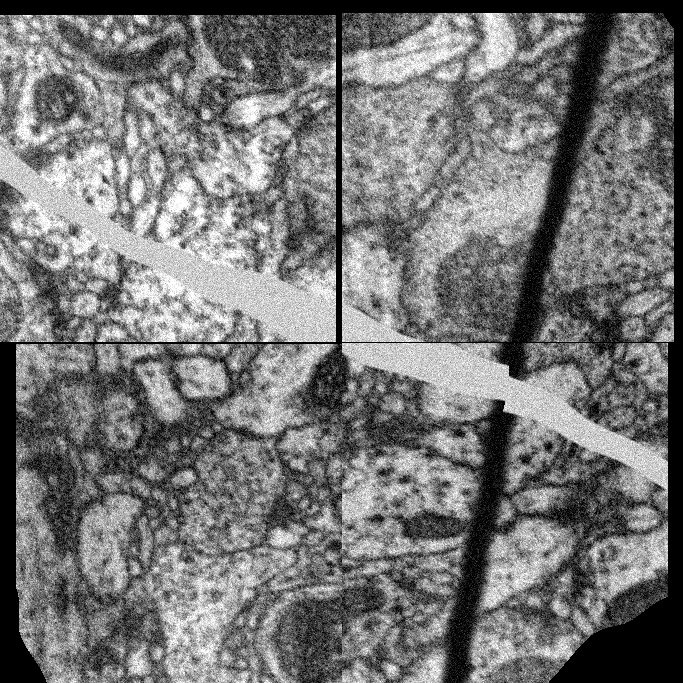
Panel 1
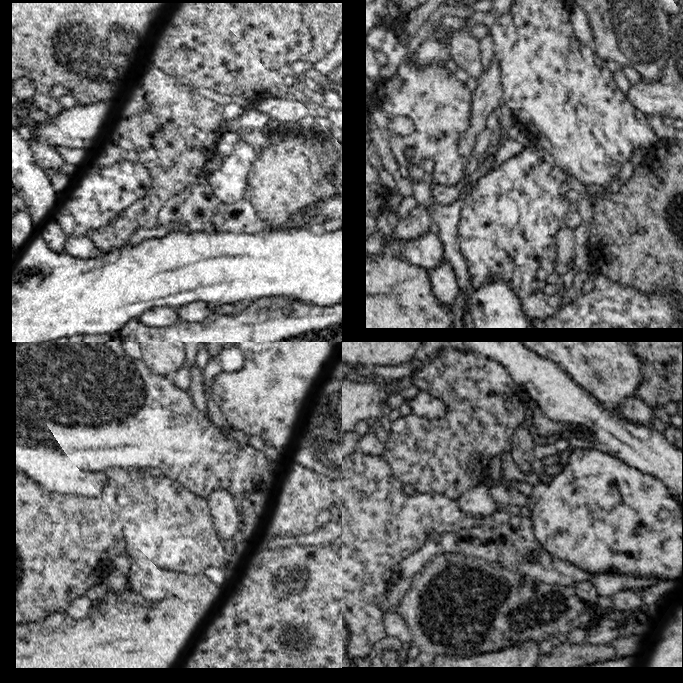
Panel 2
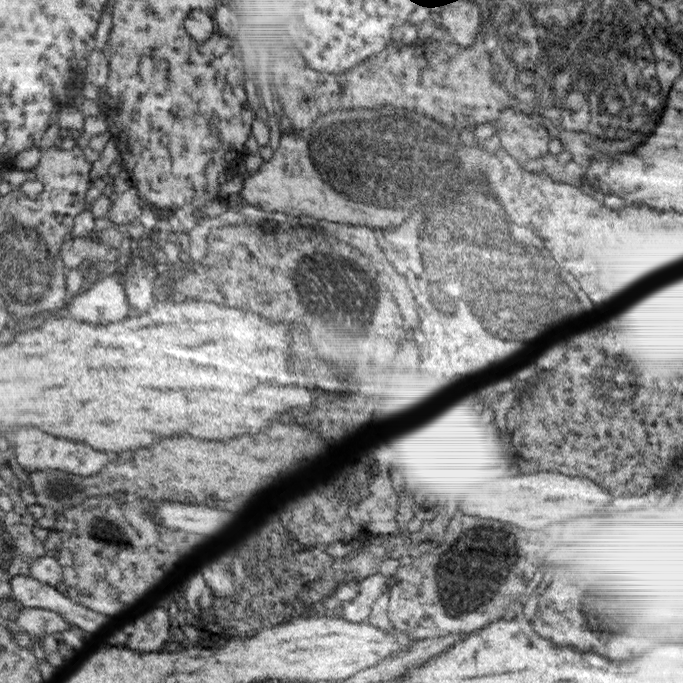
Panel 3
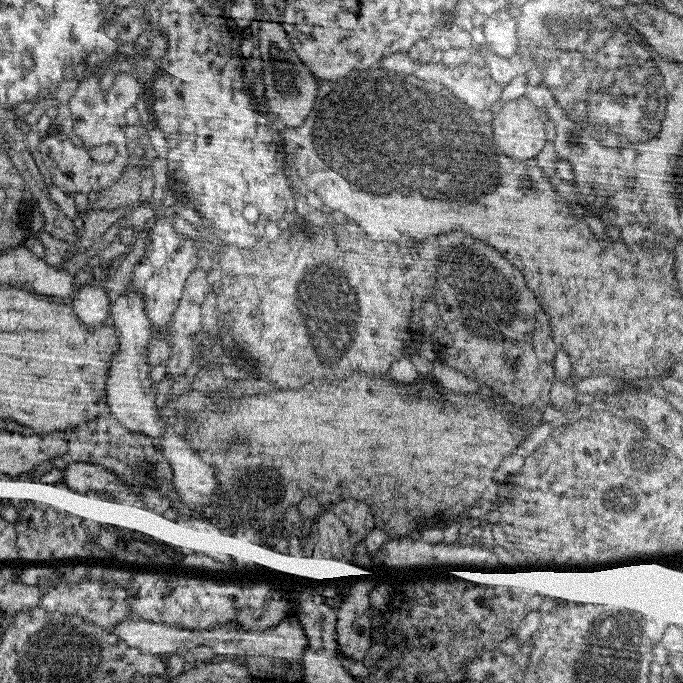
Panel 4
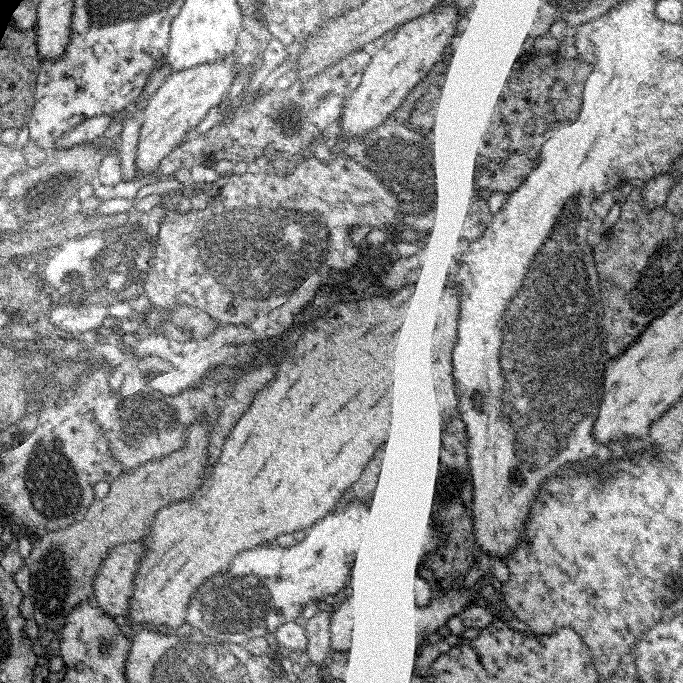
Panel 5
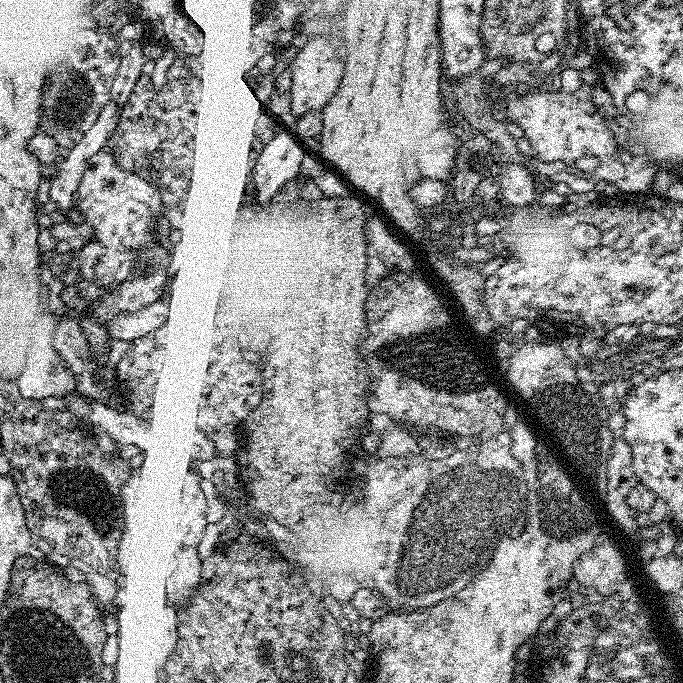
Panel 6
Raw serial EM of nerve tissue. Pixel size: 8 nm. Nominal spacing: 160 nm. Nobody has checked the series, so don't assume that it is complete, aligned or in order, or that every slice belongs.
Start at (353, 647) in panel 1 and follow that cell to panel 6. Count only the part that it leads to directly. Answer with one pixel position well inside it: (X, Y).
(80, 69)

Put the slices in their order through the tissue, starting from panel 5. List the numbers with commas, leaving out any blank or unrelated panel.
5, 3, 6, 4, 2, 1

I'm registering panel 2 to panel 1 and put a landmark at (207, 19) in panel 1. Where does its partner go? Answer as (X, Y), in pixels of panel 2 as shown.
(626, 6)

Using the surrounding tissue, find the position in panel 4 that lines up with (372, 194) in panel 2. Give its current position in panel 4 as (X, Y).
(27, 225)

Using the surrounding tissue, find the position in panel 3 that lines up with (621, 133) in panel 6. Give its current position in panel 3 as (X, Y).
(52, 137)

